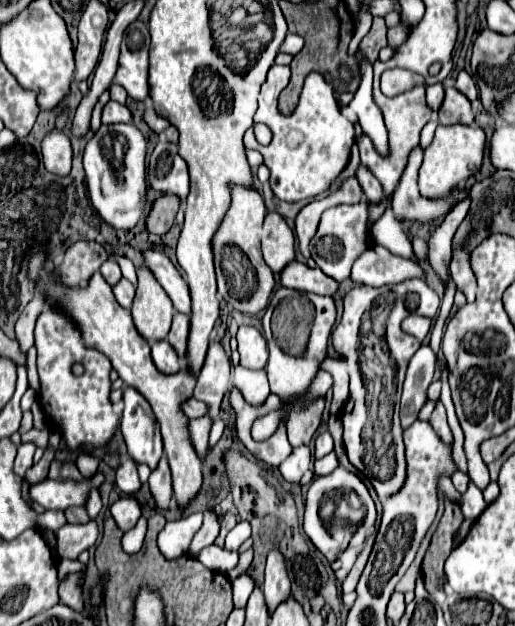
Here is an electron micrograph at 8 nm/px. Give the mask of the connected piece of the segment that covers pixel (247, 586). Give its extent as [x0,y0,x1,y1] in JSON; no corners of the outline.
[231,574,255,608]

